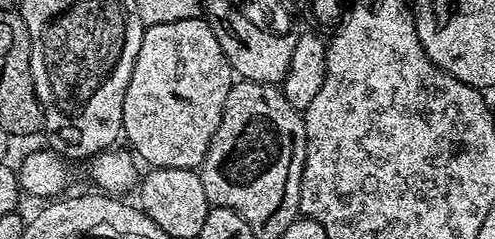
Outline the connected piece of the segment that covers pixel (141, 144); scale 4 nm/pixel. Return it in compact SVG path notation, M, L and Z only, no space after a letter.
M206 17L153 24L143 31L141 52L125 92L122 137L151 168L202 167L213 132L221 124L225 96L233 85L233 71Z

